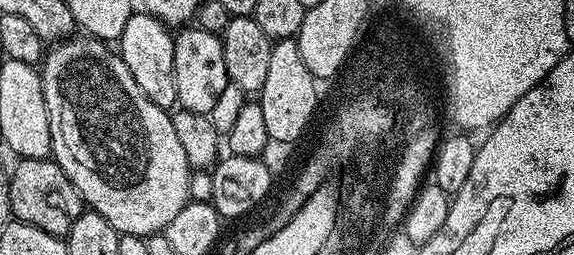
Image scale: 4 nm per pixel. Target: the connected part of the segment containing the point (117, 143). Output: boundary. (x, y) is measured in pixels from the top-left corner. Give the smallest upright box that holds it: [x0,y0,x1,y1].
[40,37,190,237]

